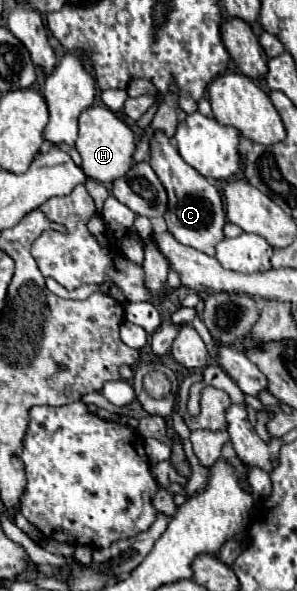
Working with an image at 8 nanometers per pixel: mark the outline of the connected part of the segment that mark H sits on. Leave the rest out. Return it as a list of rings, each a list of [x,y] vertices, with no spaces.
[[[91,106],[91,108],[83,110],[79,116],[79,138],[75,142],[75,148],[83,158],[83,162],[81,162],[83,172],[93,180],[103,182],[105,186],[111,186],[117,178],[125,176],[131,170],[129,162],[135,152],[135,134],[109,108]]]

